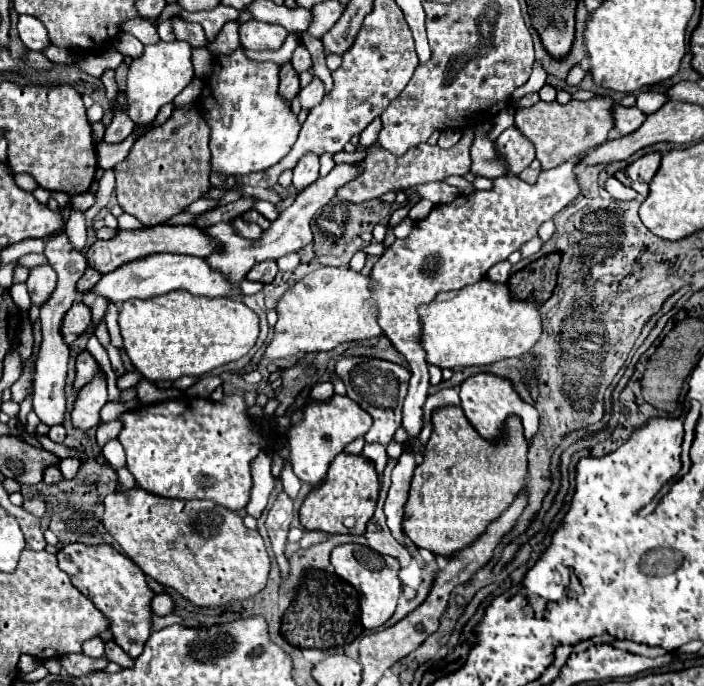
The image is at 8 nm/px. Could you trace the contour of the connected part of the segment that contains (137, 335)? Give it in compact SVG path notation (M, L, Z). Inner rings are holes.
M185 290L149 300L127 300L119 310L125 352L147 380L203 376L217 366L245 356L259 336L259 316L239 300L199 298Z

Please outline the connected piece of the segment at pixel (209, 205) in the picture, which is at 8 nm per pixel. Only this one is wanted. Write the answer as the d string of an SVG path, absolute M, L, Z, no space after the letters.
M199 199L193 202L190 206L185 209L185 212L190 214L202 214L206 211L212 210L218 206L218 201L213 199Z

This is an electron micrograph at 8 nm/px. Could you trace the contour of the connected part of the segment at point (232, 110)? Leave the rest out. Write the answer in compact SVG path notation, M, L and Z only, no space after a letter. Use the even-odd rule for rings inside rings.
M243 48L235 50L229 56L215 56L215 68L209 76L205 88L209 88L203 98L203 116L211 128L211 166L213 172L223 172L225 176L243 176L275 166L285 158L295 144L295 138L301 130L297 114L291 110L291 104L285 98L279 98L279 66L275 62L249 60L243 54Z

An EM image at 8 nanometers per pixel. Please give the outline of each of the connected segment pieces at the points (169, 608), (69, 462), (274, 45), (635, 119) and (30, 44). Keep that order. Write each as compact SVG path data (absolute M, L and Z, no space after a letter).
M155 594L153 600L151 600L151 610L157 616L171 614L173 612L173 600L171 600L171 596L167 596L167 594Z
M65 458L65 460L59 462L59 468L61 468L61 472L63 472L63 478L67 478L67 480L69 480L69 478L75 478L79 466L81 466L81 462L79 462L77 458Z
M245 22L239 26L241 46L249 50L279 50L287 38L287 30L283 26L265 24L265 22Z
M615 106L613 118L615 118L615 128L617 128L623 136L627 136L627 134L631 134L633 130L637 130L637 128L645 122L647 116L645 116L637 106L633 106L633 108Z
M25 14L19 16L19 36L21 36L23 44L35 52L43 52L51 44L45 26L37 18L31 18Z

